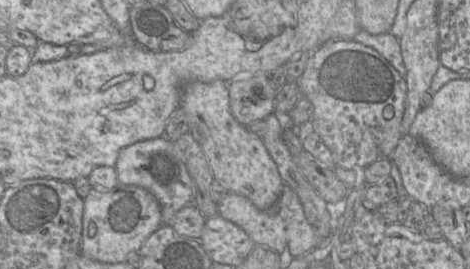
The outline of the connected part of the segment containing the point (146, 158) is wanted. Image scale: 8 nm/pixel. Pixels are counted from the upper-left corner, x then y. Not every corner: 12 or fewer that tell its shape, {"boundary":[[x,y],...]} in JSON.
{"boundary":[[164,136],[121,149],[119,183],[157,199],[163,225],[193,202],[187,168]]}

